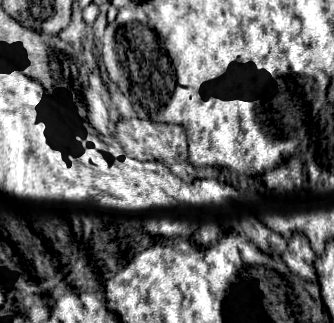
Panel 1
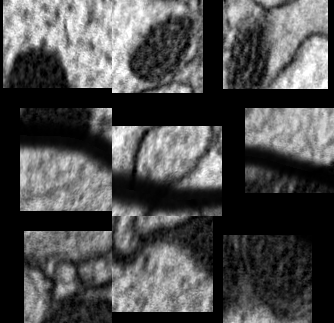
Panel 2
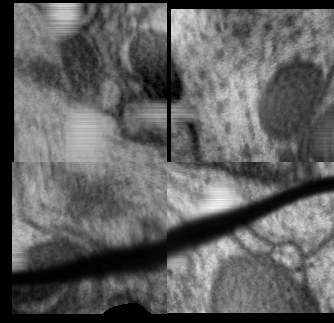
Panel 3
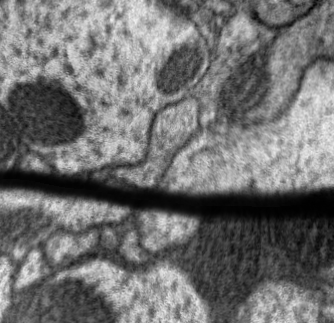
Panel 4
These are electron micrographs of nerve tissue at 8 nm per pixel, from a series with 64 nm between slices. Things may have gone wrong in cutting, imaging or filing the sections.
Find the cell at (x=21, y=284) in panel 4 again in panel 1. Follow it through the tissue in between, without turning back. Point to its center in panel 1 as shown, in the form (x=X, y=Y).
(x=301, y=256)

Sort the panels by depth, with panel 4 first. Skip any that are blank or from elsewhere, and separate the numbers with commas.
4, 2, 1, 3

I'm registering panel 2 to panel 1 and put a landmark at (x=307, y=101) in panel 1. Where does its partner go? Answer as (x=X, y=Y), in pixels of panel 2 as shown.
(x=37, y=112)

